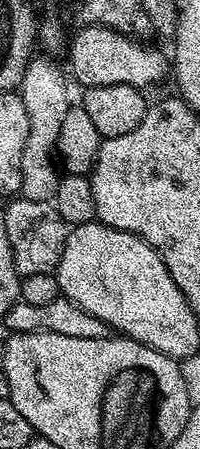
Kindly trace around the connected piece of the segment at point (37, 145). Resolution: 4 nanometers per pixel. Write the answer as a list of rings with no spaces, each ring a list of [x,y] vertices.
[[[31,58],[20,84],[22,104],[28,113],[28,141],[24,145],[22,158],[22,190],[21,198],[32,201],[50,201],[58,187],[60,178],[56,166],[56,148],[60,137],[60,125],[64,121],[64,113],[72,106],[72,99],[66,92],[67,76],[50,59]]]

